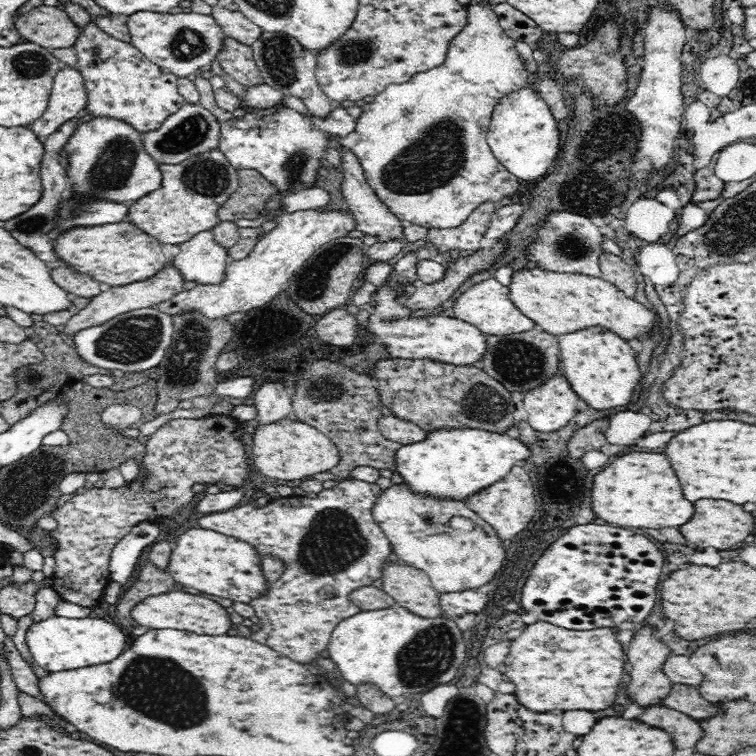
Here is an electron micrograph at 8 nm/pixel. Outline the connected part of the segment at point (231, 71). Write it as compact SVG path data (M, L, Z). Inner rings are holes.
M225 36L215 60L218 60L223 72L244 87L259 87L265 82L253 56L252 47L235 37Z

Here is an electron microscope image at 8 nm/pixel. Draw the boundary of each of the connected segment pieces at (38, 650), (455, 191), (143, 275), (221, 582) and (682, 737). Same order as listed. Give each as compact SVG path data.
M52 615L34 622L26 631L25 640L36 663L47 672L61 672L62 669L88 668L89 665L104 664L124 652L126 634L122 634L118 623L102 618L67 618Z
M474 1L467 5L468 24L463 28L463 31L452 39L444 64L432 68L426 72L419 72L418 75L412 76L408 82L402 84L389 84L380 94L374 97L374 100L365 103L362 106L362 114L356 119L356 126L354 132L348 133L348 136L338 140L340 144L344 145L347 149L352 149L356 156L360 159L360 165L364 169L366 181L371 184L371 188L375 190L375 194L380 197L384 204L387 204L388 209L406 224L418 224L420 226L429 228L454 228L460 226L469 216L476 210L479 204L484 201L495 201L497 204L501 198L512 197L518 190L520 182L519 178L504 167L502 163L494 156L490 145L487 143L488 120L492 114L494 106L496 106L497 98L505 93L512 92L519 89L523 85L532 84L532 78L528 71L524 60L516 51L516 41L504 32L500 26L499 16L496 15L492 4L488 1L477 2Z
M129 220L65 229L55 238L53 252L72 270L113 287L146 280L160 272L168 262L162 244Z
M191 527L179 536L169 556L167 570L182 586L234 602L249 603L264 594L269 586L262 572L260 556L251 544L204 528Z
M666 706L646 708L644 714L640 716L640 720L644 724L654 724L656 728L662 728L664 732L668 732L678 750L692 748L702 738L702 728L698 724L698 720L694 720L678 710L666 708Z

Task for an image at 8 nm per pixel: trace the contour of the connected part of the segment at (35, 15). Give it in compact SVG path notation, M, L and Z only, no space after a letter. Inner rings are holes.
M42 4L18 16L15 22L22 37L49 50L73 46L81 35L81 29L61 6Z

